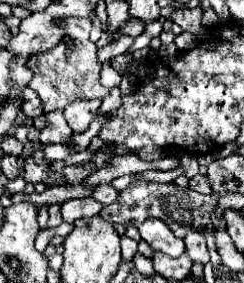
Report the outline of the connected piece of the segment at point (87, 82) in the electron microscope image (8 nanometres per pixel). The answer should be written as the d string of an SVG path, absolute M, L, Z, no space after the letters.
M70 17L70 21L62 21L62 41L54 47L48 49L46 53L36 53L28 59L28 67L32 69L34 77L30 81L30 87L40 95L40 99L44 101L44 111L50 113L54 109L64 109L68 103L76 101L76 99L104 99L108 95L108 89L104 85L100 85L100 61L98 61L98 47L90 41L90 27L92 21L90 19L82 19L82 17Z

